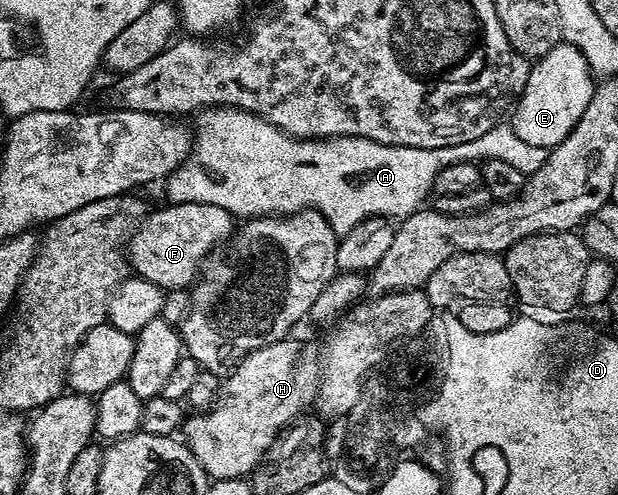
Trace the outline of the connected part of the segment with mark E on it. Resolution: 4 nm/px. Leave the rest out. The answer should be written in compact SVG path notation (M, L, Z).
M560 42L531 64L525 90L515 101L510 113L512 116L509 116L511 128L517 138L522 138L533 146L548 150L556 148L573 130L573 126L577 126L581 114L585 114L585 106L589 106L592 91L593 73L581 50L577 50L577 46L572 44Z

